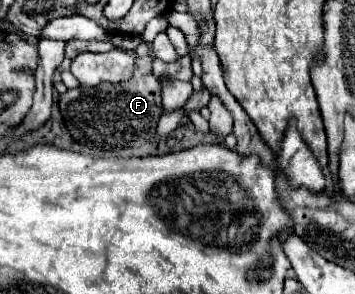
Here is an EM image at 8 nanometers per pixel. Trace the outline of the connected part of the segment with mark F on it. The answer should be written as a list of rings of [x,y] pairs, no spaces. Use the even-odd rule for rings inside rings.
[[[139,57],[139,73],[133,73],[131,81],[119,85],[109,85],[103,91],[81,91],[81,87],[71,89],[59,95],[59,109],[65,119],[65,125],[71,137],[91,149],[115,151],[125,147],[141,147],[151,141],[157,129],[157,121],[163,113],[161,105],[161,81],[159,77],[171,77],[179,81],[191,81],[191,57],[181,57],[175,63],[163,63],[161,59],[153,61],[151,57]],[[155,73],[155,75],[153,75]],[[157,77],[157,79],[155,79]]]

